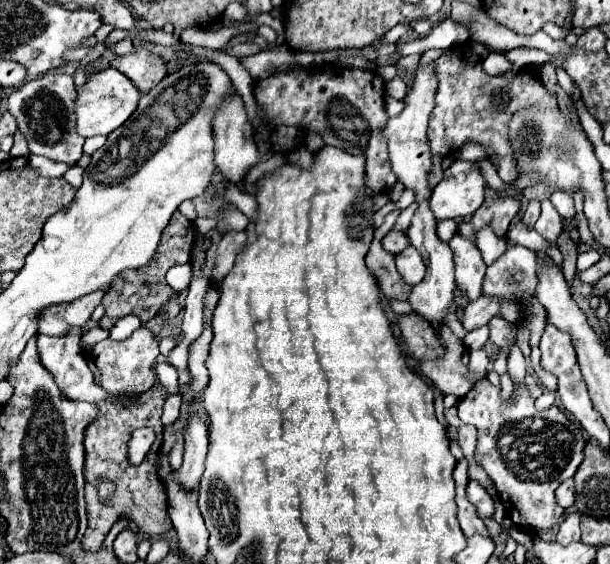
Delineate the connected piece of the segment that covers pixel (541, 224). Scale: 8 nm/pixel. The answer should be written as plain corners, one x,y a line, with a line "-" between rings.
549,199
541,201
541,215
539,215
539,221
535,223
535,231
543,239
547,239
553,247
557,247
557,237
563,231
563,223
561,223
559,213
555,211
555,207
551,205

